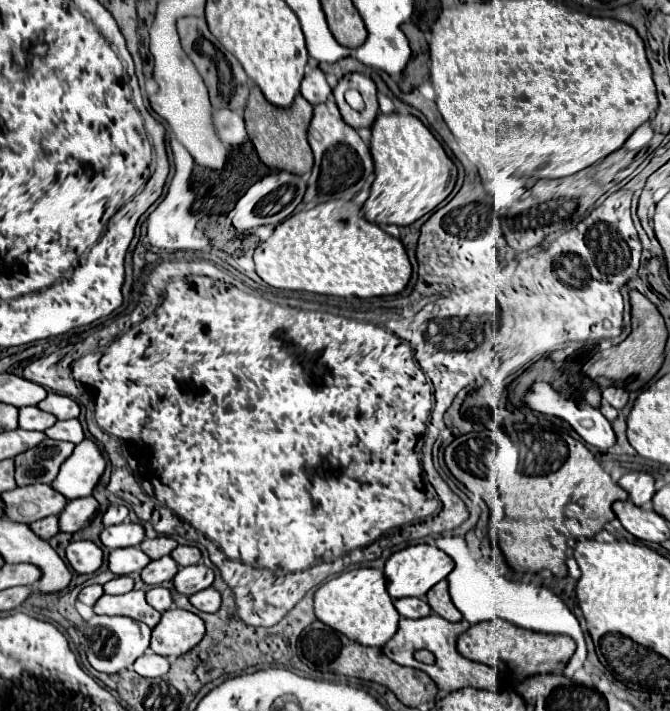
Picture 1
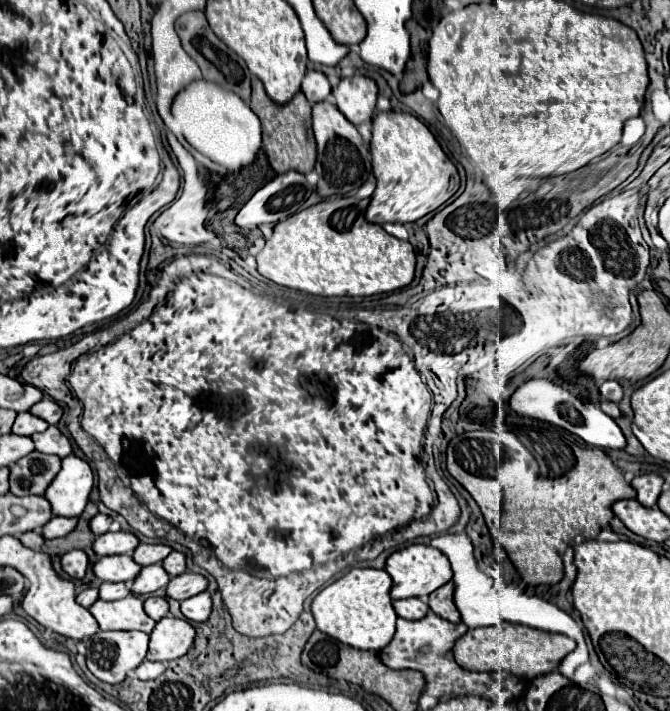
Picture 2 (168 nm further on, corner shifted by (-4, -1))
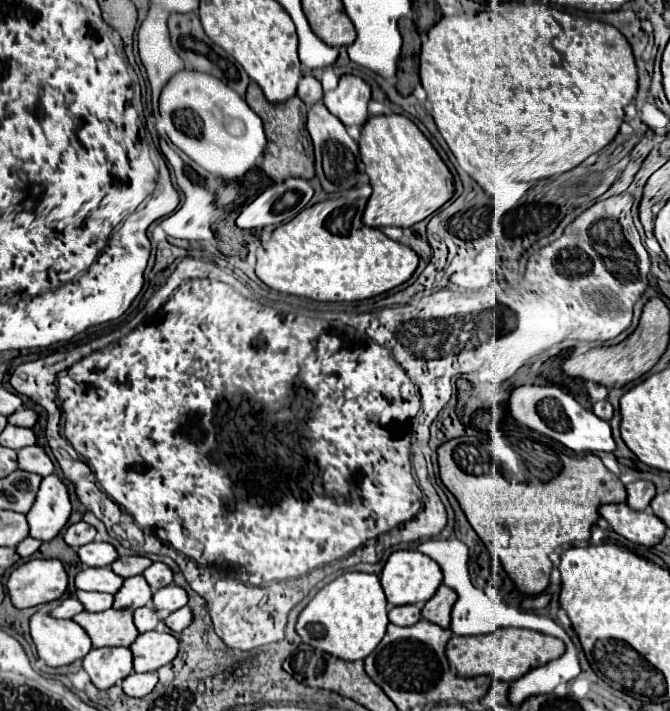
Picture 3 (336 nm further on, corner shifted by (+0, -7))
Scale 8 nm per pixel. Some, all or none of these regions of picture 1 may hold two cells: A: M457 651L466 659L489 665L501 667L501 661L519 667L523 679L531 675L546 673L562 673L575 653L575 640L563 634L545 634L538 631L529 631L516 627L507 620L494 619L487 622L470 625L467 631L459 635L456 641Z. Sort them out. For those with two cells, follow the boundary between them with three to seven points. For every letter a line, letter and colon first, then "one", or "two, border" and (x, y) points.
A: one

